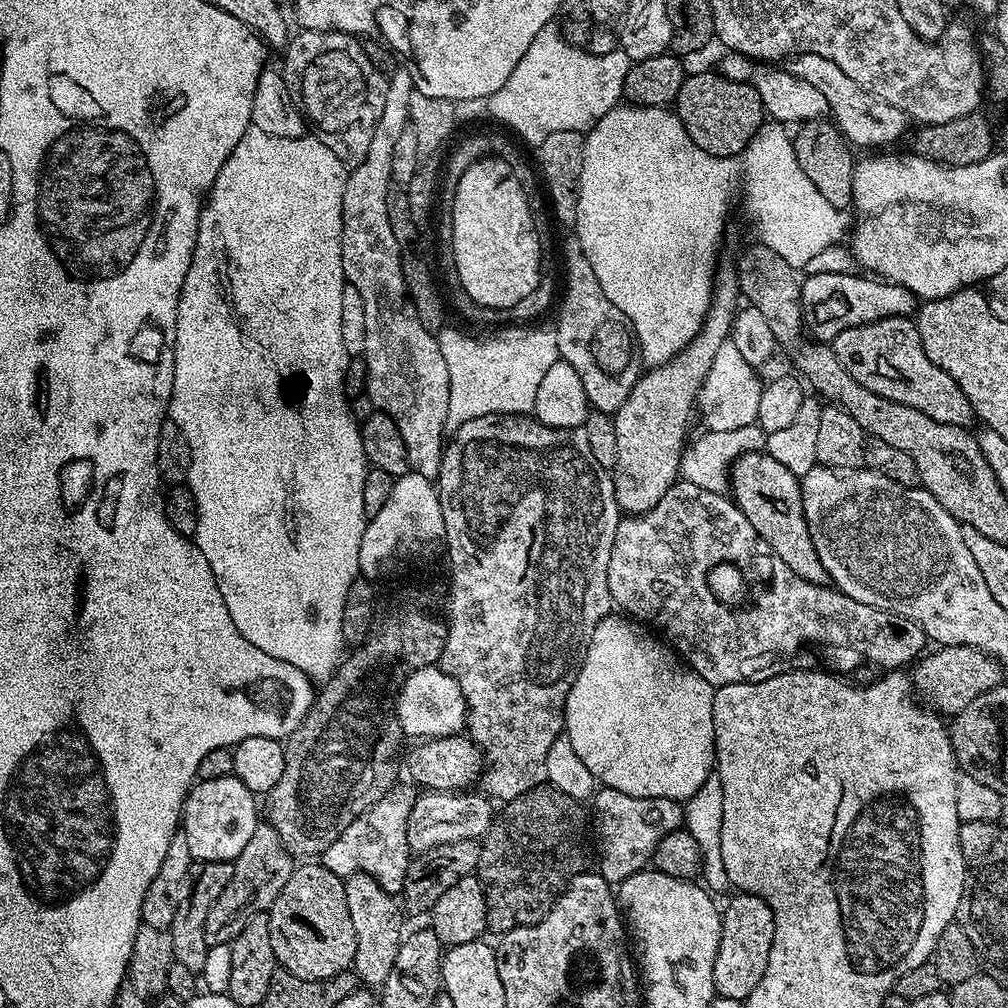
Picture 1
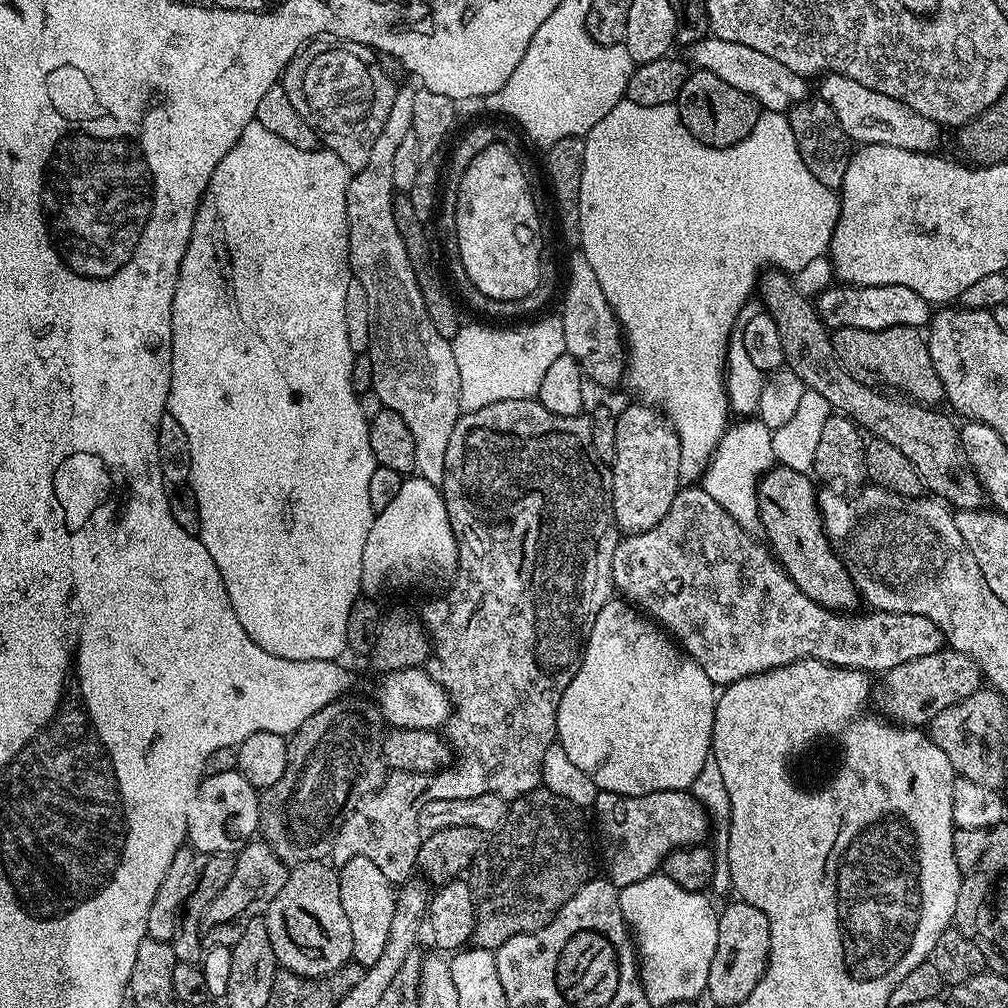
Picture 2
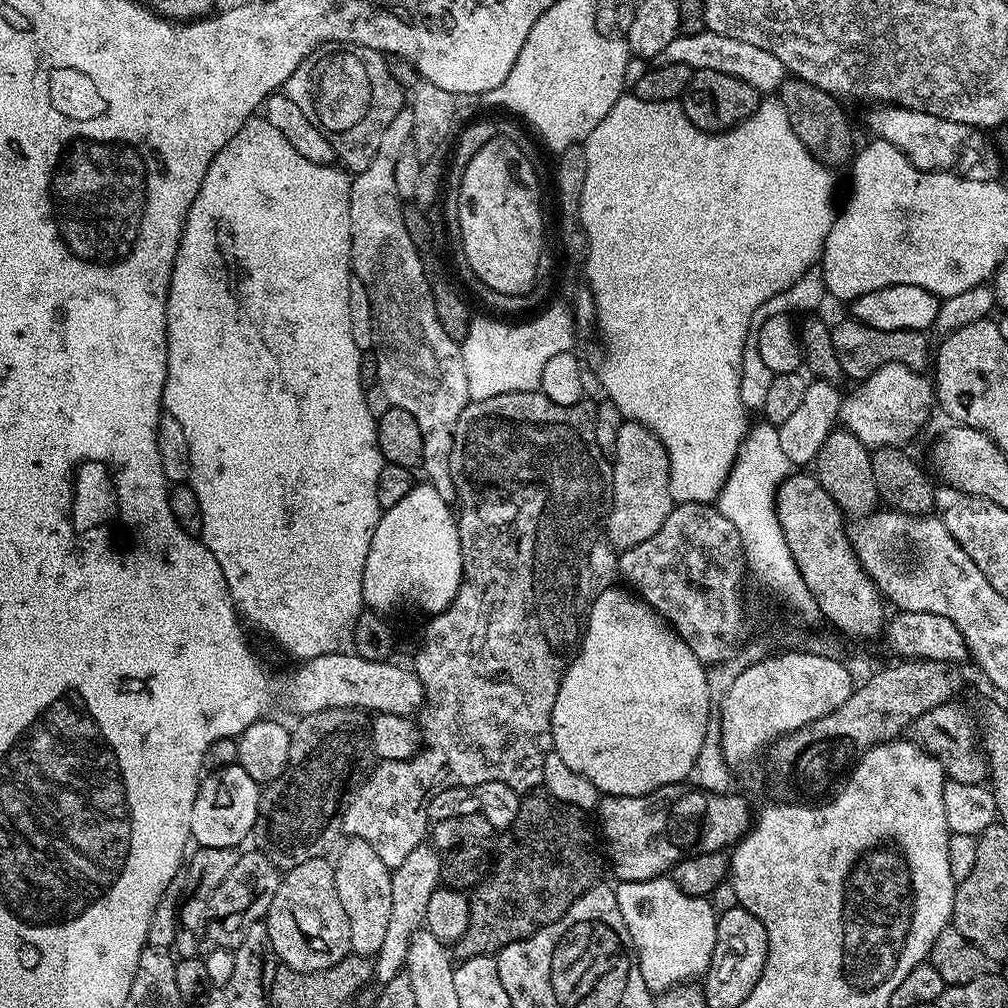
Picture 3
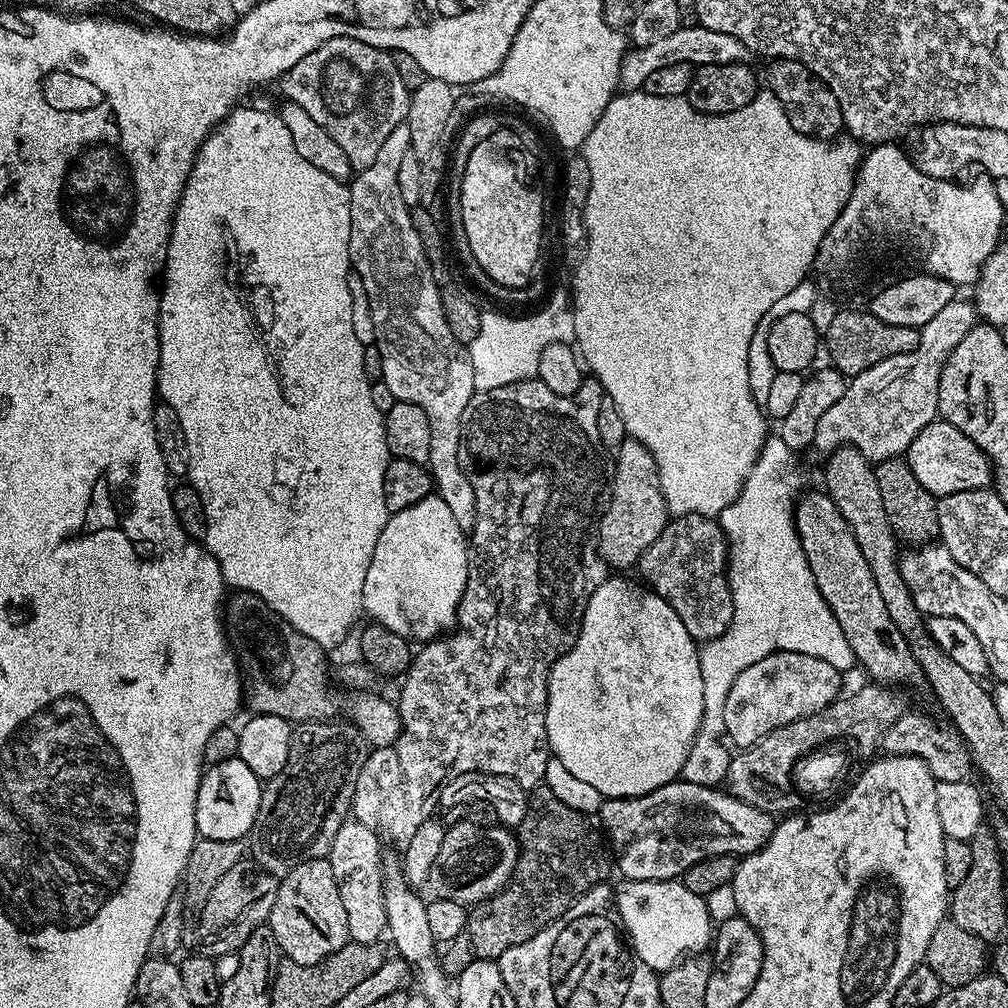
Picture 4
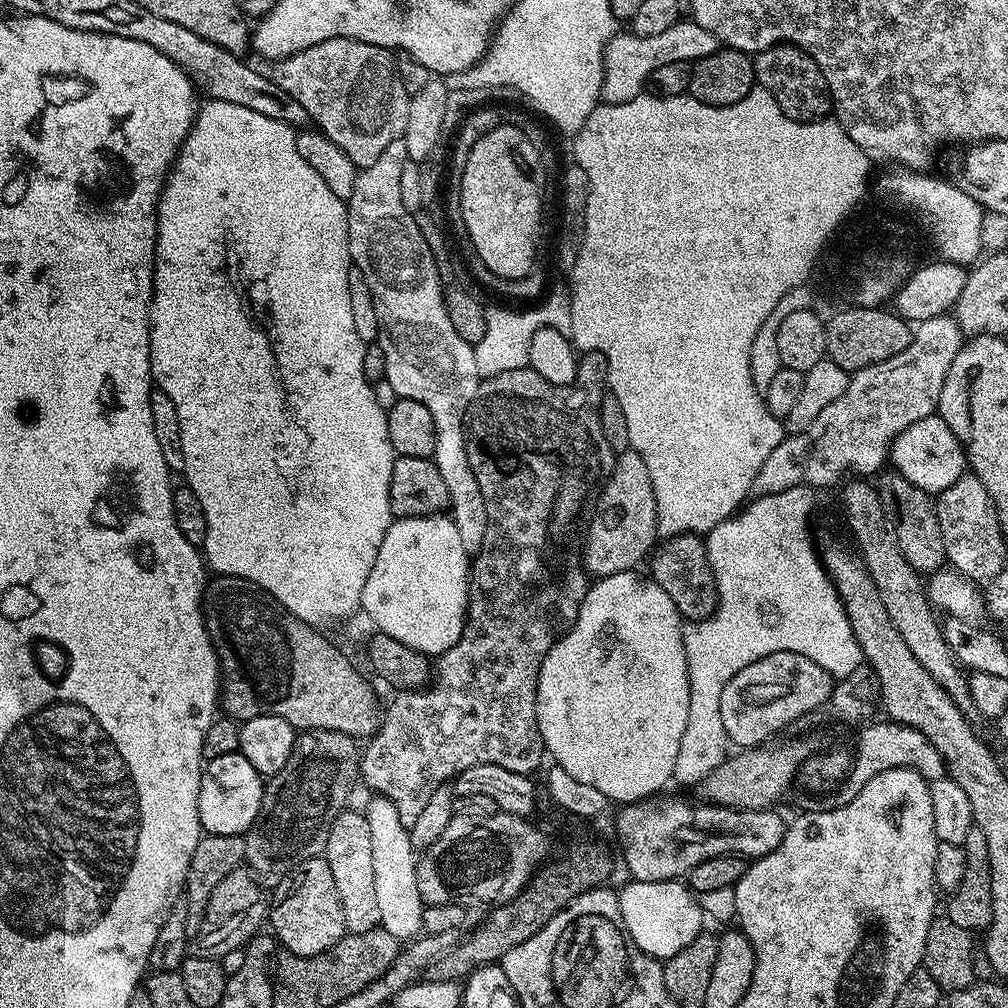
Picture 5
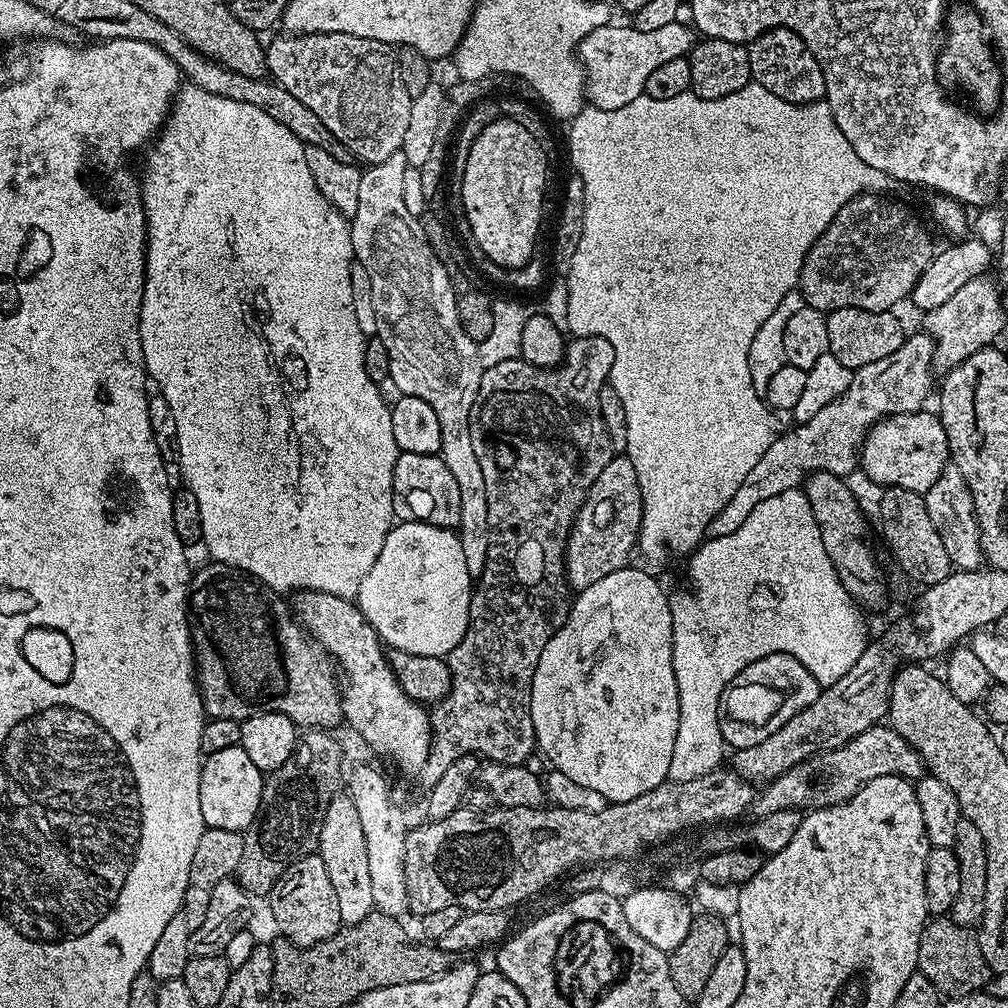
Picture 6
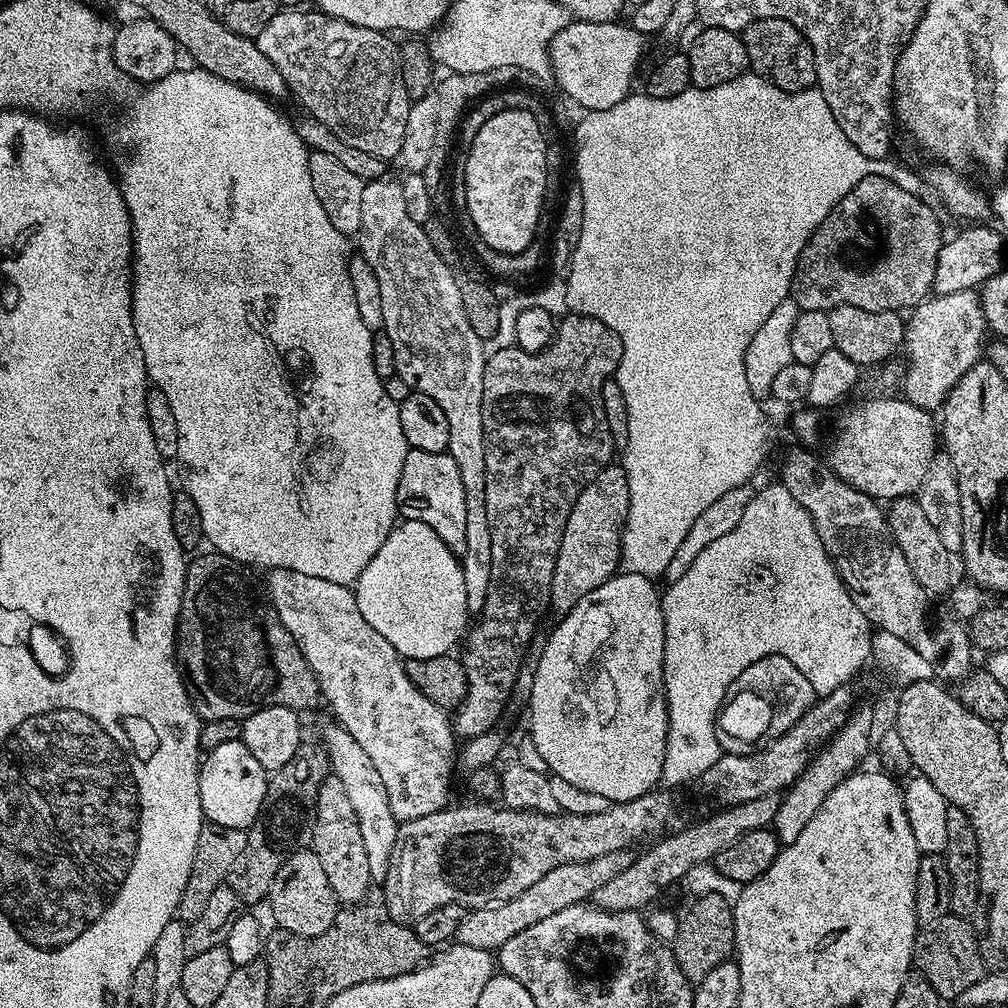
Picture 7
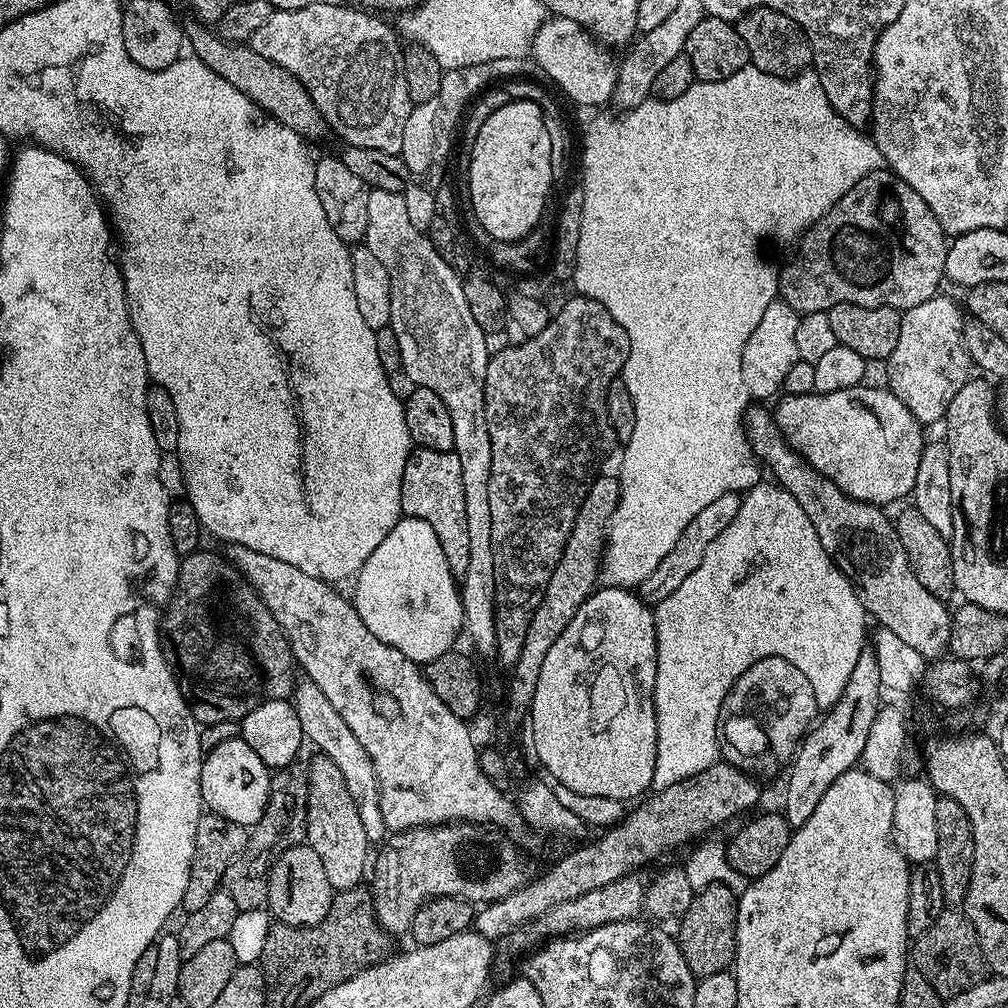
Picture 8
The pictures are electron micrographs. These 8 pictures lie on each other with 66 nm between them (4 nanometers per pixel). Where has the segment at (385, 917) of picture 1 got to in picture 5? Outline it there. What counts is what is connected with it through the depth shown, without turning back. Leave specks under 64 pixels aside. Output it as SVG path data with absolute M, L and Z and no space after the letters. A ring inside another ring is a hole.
M363 811L339 812L330 826L330 834L326 838L322 855L330 866L330 874L334 874L334 886L338 886L345 929L354 933L377 927L380 915L374 895L374 858L370 847L370 826L366 826Z

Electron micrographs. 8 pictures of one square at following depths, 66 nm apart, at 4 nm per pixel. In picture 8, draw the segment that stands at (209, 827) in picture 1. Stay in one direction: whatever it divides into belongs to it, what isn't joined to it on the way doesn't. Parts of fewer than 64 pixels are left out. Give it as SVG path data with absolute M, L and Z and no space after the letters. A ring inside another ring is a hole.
M239 738L230 742L222 742L222 746L214 746L204 757L202 774L200 775L200 798L203 807L210 812L217 812L230 822L238 822L251 826L262 818L268 805L268 791L272 785L270 769L264 765L262 758L246 746Z

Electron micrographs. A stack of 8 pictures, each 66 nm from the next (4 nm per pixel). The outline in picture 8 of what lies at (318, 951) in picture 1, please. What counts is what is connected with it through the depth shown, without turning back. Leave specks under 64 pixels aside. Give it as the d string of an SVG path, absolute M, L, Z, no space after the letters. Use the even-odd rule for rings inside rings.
M307 843L295 844L276 857L272 868L268 871L268 903L267 911L279 923L290 926L314 926L326 918L334 899L334 889L330 886L330 878L326 878L326 869L322 867L322 858L314 854Z

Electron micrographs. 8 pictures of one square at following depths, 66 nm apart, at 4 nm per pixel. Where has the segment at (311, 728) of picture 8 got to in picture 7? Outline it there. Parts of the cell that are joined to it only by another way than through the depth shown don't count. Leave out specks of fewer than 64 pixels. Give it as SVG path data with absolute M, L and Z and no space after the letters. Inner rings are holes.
M339 722L331 723L325 726L324 737L322 737L324 750L328 753L330 772L338 778L338 782L342 782L342 786L346 786L346 798L350 798L354 814L358 817L358 830L362 833L366 862L370 862L370 874L373 881L380 882L388 873L388 863L390 854L394 850L398 821L390 810L390 802L386 798L386 786L382 786L382 778L374 762L370 762L366 750L358 746L358 741Z

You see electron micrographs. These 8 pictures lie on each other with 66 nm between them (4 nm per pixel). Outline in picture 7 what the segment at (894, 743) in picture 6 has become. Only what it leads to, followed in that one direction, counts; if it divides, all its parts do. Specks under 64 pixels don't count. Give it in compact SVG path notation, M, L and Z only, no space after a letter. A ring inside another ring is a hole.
M766 794L762 798L755 798L750 802L730 804L721 807L721 812L700 820L697 824L687 826L655 841L641 856L637 855L622 874L615 875L610 882L603 883L598 890L594 890L591 903L608 912L635 912L644 910L651 900L656 900L671 884L679 885L687 876L688 871L699 864L715 861L722 850L734 846L742 834L750 834L750 830L762 830L771 825L776 817L781 797L777 794Z

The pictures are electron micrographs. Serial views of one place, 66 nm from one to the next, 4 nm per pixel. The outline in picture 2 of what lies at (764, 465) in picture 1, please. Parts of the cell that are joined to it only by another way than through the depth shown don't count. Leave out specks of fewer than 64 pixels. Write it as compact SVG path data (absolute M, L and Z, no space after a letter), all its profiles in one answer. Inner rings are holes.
M774 466L770 471L760 477L760 483L756 485L756 497L758 498L758 514L760 515L760 528L768 535L767 543L777 560L780 561L788 577L810 598L818 602L824 608L831 608L833 613L848 614L853 611L855 604L861 603L860 593L856 591L850 574L845 570L844 563L840 561L840 555L832 550L832 543L824 532L824 520L820 517L820 501L818 488L812 485L813 477L807 472L790 470Z

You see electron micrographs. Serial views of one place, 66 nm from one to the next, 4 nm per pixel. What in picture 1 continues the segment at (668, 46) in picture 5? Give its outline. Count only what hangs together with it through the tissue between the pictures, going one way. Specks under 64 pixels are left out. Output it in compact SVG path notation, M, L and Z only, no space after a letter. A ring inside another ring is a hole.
M725 51L723 55L718 65L720 75L734 82L749 84L751 88L758 90L758 98L762 98L764 111L773 121L785 126L801 126L810 120L821 119L829 111L826 98L822 98L816 87L810 86L810 82L794 78L783 67L757 62L751 56L743 56L741 52Z

